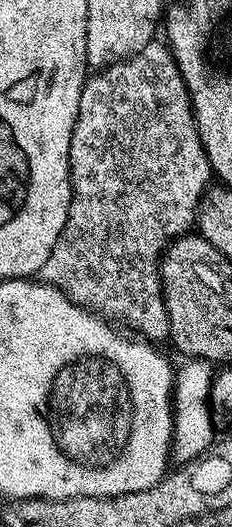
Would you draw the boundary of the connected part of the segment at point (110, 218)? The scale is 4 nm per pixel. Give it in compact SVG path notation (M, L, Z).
M166 44L146 45L139 53L126 59L116 59L110 65L100 68L88 76L81 91L81 103L77 111L77 123L73 127L73 139L69 143L69 171L71 172L69 215L65 219L65 227L57 239L57 247L53 247L53 255L49 255L49 259L45 259L45 267L41 267L38 276L46 284L60 289L72 303L81 306L82 309L90 309L91 312L98 313L108 321L134 331L138 336L152 343L166 342L170 338L171 332L169 331L169 315L165 311L159 283L159 263L164 249L176 237L184 236L190 230L187 229L190 225L192 228L196 224L199 203L213 181L211 164L195 126L195 113L191 110L191 98L187 96L187 85L183 82L183 74L175 65L175 58L171 56L170 48Z

